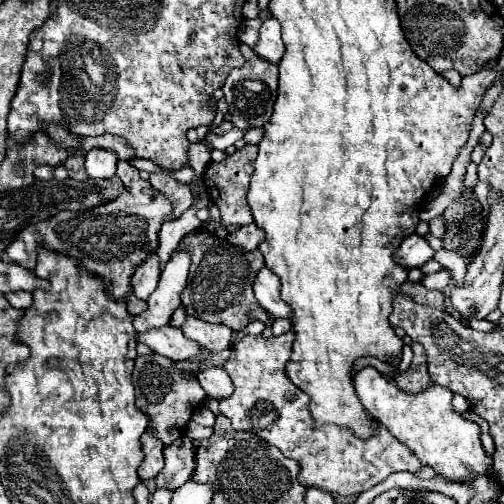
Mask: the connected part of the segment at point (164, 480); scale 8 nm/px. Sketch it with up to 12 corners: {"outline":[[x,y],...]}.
{"outline":[[192,440],[164,448],[158,488],[176,490],[192,478]]}

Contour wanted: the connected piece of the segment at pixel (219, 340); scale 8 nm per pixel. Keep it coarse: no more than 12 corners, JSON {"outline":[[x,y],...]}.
{"outline":[[186,318],[182,332],[212,352],[230,348],[232,330]]}

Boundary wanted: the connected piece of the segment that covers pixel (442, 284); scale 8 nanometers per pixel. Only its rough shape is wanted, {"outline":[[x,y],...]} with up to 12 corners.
{"outline":[[446,270],[424,274],[420,284],[428,290],[444,290],[450,282]]}

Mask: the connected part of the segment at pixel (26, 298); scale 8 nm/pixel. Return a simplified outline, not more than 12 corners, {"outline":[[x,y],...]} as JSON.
{"outline":[[18,290],[4,296],[18,310],[32,306],[32,294]]}

